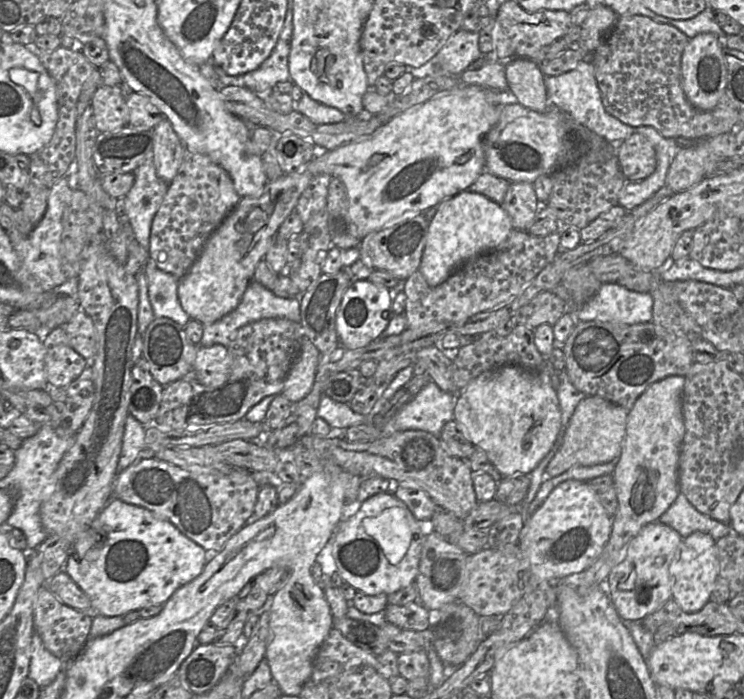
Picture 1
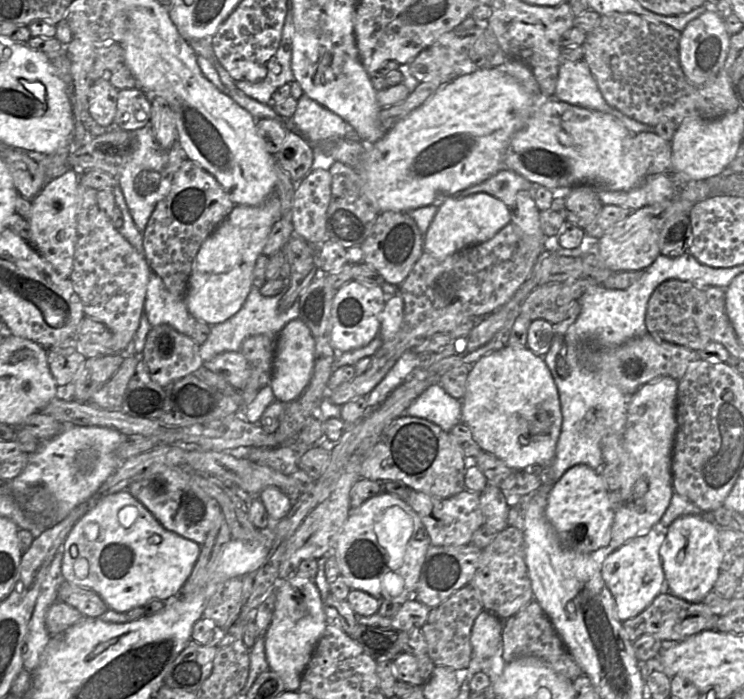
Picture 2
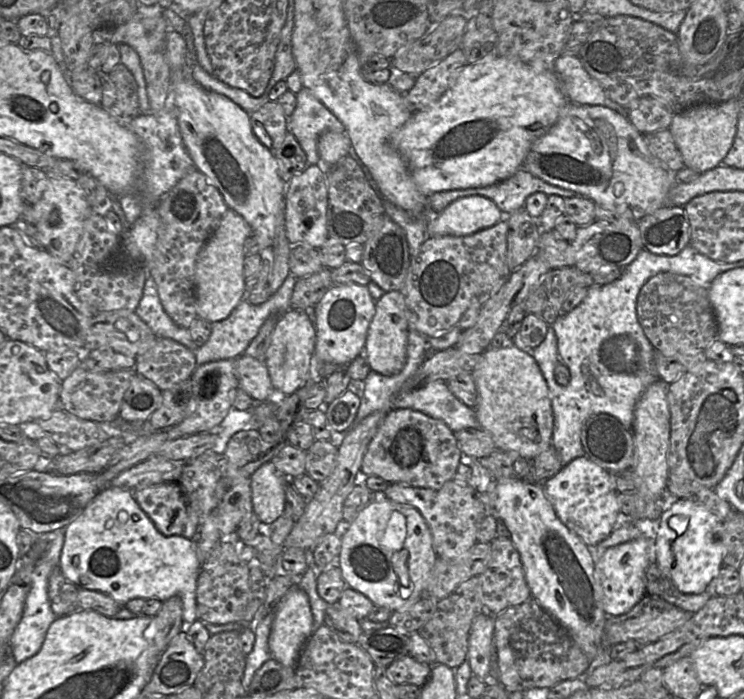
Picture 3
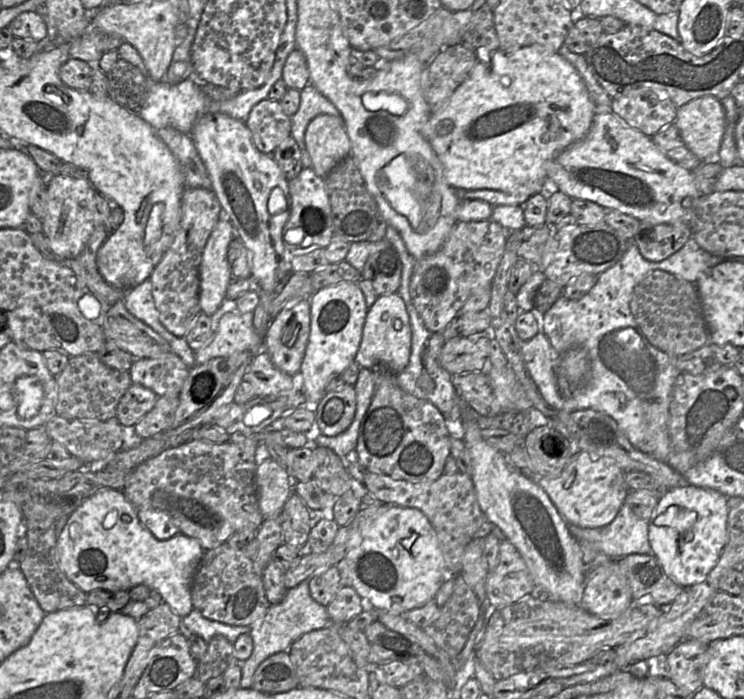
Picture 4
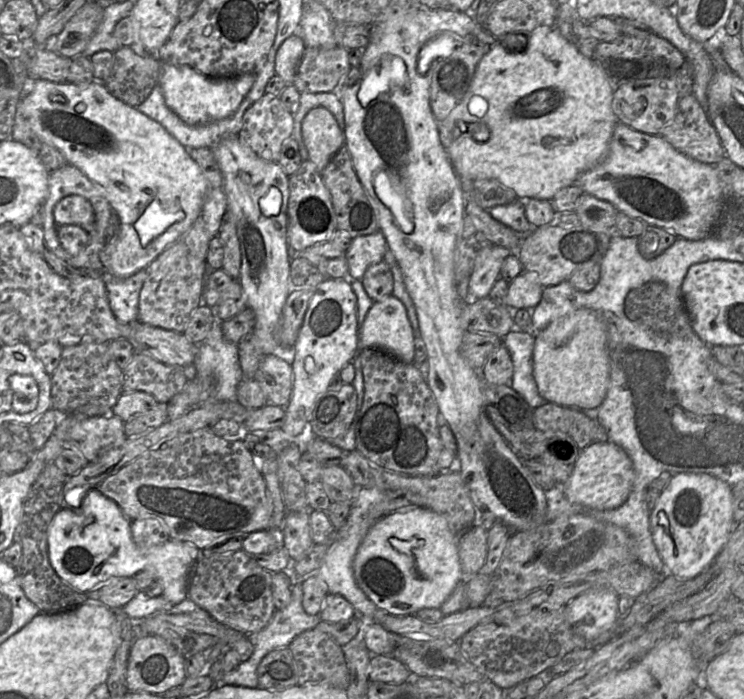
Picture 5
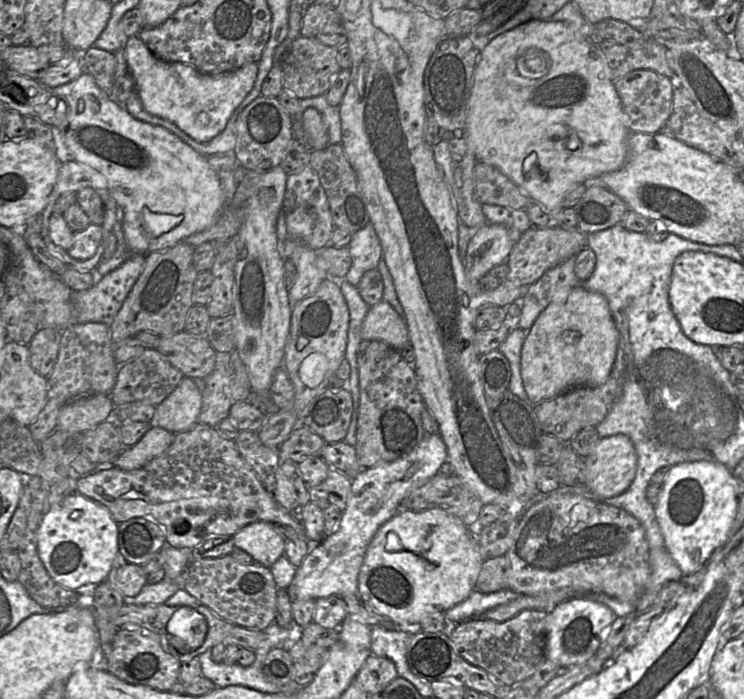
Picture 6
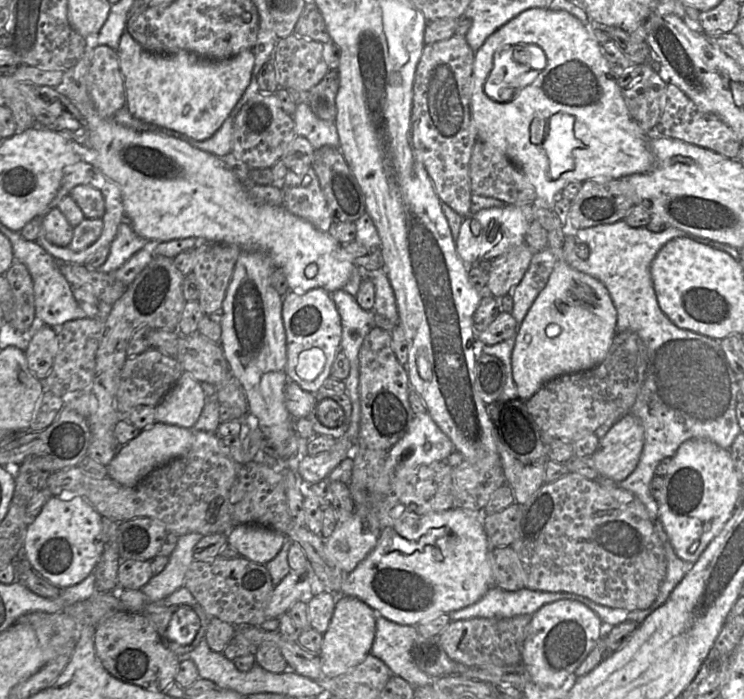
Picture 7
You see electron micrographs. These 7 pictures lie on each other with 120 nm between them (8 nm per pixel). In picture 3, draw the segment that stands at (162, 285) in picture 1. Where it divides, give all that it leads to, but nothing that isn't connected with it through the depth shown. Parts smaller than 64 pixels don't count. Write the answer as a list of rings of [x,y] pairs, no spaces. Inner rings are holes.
[[[149,275],[144,284],[141,300],[134,312],[158,338],[175,340],[195,353],[198,347],[192,340],[189,328],[178,326],[165,312],[158,295],[157,285]]]

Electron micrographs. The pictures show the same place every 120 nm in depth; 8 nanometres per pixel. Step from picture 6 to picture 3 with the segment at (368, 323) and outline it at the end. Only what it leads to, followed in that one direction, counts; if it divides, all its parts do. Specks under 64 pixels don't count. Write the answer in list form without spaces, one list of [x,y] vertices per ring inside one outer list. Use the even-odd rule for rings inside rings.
[[[399,291],[386,292],[376,302],[363,351],[371,370],[385,376],[399,373],[406,362],[408,335],[409,323],[403,295]]]

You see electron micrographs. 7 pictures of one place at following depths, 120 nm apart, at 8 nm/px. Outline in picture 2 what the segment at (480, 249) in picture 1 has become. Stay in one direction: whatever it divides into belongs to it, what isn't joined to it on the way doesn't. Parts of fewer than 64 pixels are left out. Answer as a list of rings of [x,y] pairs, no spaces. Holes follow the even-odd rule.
[[[490,194],[445,197],[424,235],[424,251],[442,261],[459,250],[490,240],[510,222],[509,208]]]

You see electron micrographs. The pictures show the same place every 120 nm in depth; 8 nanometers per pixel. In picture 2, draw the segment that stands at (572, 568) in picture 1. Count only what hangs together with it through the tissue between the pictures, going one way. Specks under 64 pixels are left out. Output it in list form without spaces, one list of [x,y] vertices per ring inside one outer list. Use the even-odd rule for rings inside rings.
[[[585,464],[569,468],[553,484],[545,509],[546,518],[555,530],[560,544],[565,549],[579,554],[591,554],[609,545],[614,514],[609,500],[609,490],[599,470]]]

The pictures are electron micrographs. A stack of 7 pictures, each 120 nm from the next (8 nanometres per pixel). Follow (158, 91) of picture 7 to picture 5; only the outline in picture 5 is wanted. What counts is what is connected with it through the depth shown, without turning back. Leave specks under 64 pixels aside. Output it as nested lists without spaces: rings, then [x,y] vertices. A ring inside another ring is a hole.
[[[161,62],[158,86],[162,90],[166,105],[185,123],[201,125],[231,116],[249,93],[255,80],[254,73],[211,78],[189,66]]]

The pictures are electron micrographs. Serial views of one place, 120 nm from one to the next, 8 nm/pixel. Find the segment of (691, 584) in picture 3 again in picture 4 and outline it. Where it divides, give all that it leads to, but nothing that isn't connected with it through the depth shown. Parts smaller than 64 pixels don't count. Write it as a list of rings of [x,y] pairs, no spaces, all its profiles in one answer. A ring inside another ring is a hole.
[[[686,485],[668,489],[648,520],[648,539],[653,555],[665,573],[688,588],[704,581],[716,565],[728,541],[728,497],[712,489]]]

